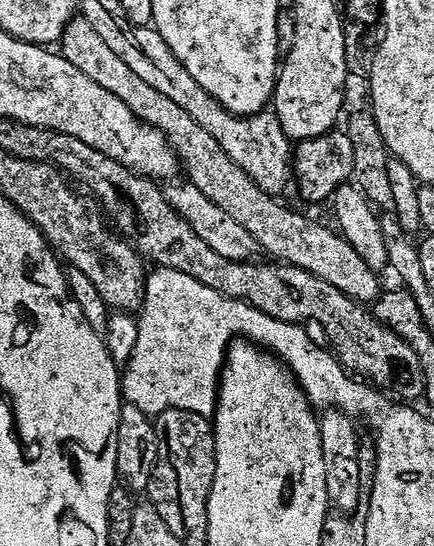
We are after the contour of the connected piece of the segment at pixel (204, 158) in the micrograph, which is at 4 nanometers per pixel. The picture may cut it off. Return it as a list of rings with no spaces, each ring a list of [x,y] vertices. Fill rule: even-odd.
[[[83,17],[70,20],[61,34],[59,53],[71,61],[79,73],[91,77],[95,85],[103,85],[107,93],[115,93],[115,97],[119,97],[119,101],[123,101],[123,105],[135,113],[135,117],[151,124],[156,131],[162,131],[183,164],[183,171],[189,174],[186,175],[188,182],[202,190],[224,212],[231,213],[239,225],[251,233],[254,244],[260,250],[262,247],[270,251],[273,254],[270,256],[278,262],[311,272],[362,305],[374,304],[381,297],[383,286],[378,272],[367,265],[340,232],[333,232],[323,224],[284,207],[280,198],[270,195],[251,176],[243,173],[243,169],[239,169],[239,165],[227,157],[219,141],[215,141],[215,137],[211,137],[203,125],[199,125],[179,105],[175,105],[175,101],[135,74],[131,65],[127,65],[127,61],[123,61],[123,57],[119,57],[119,53],[115,53],[115,49],[111,49],[111,45],[107,45],[107,41],[103,41],[95,29],[91,29],[91,21]]]

